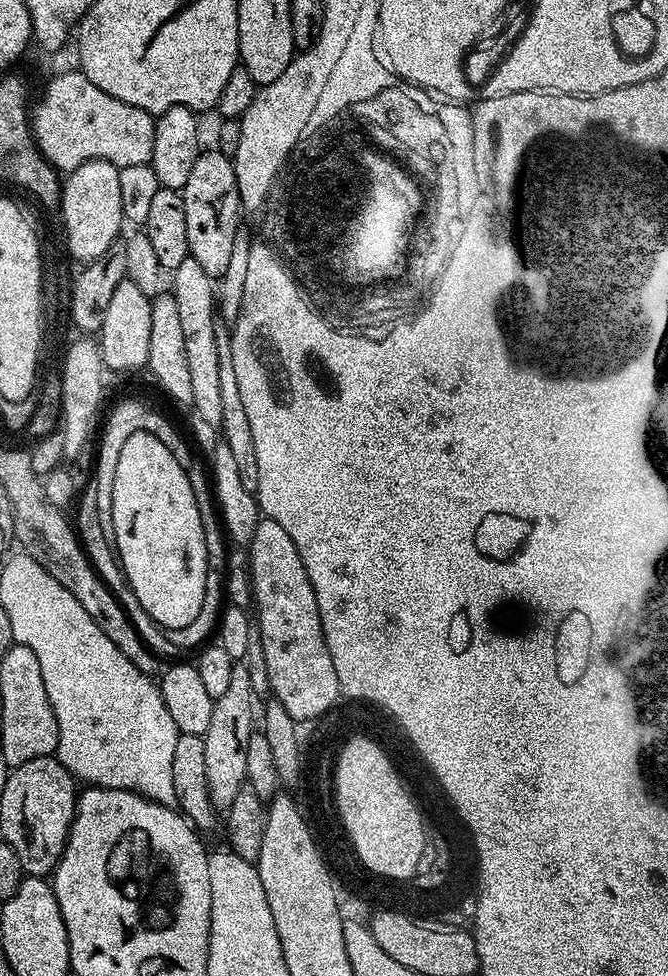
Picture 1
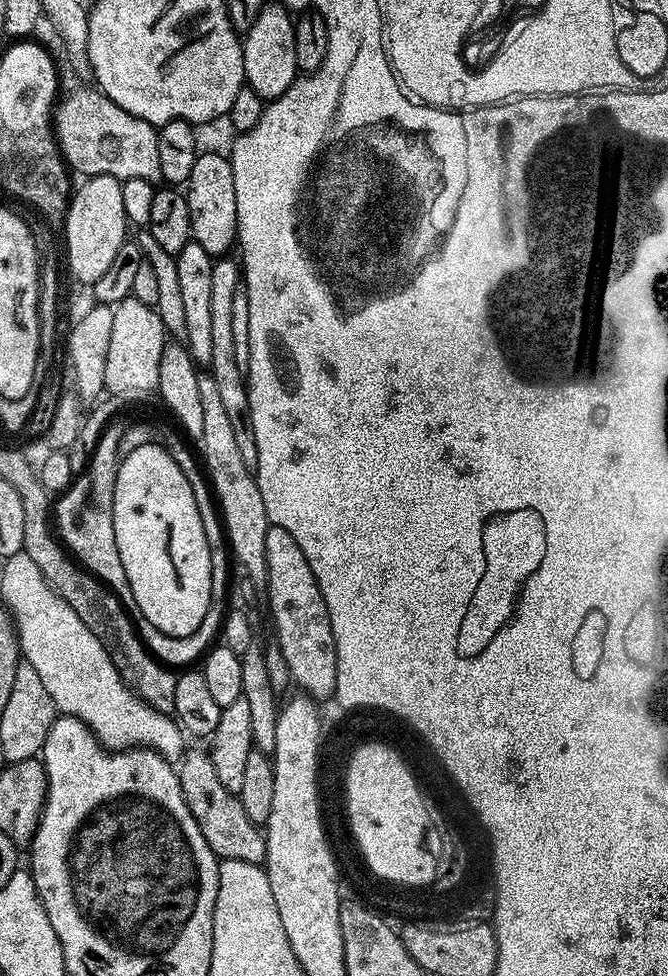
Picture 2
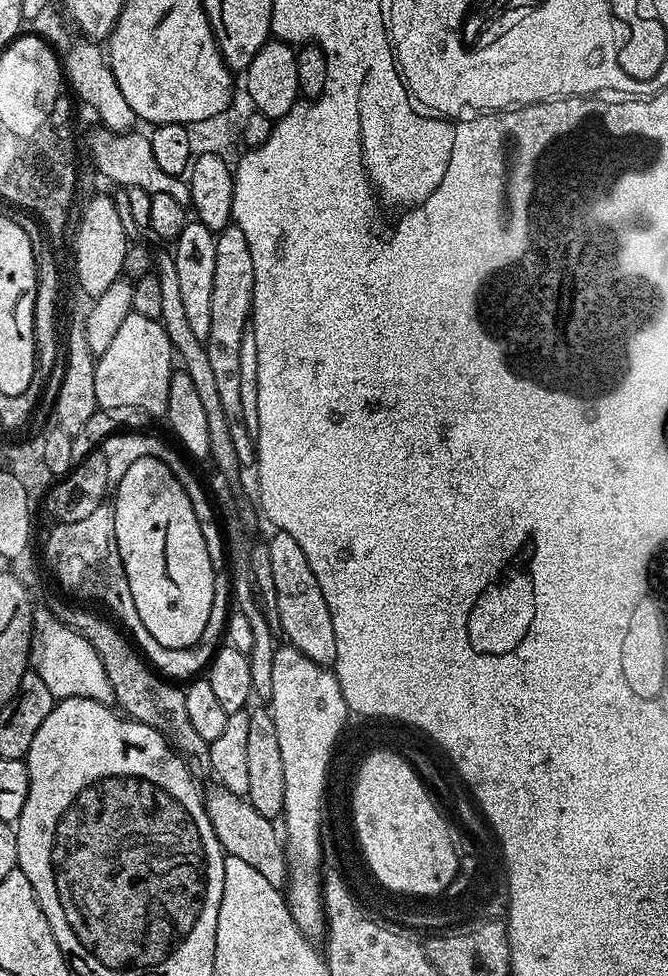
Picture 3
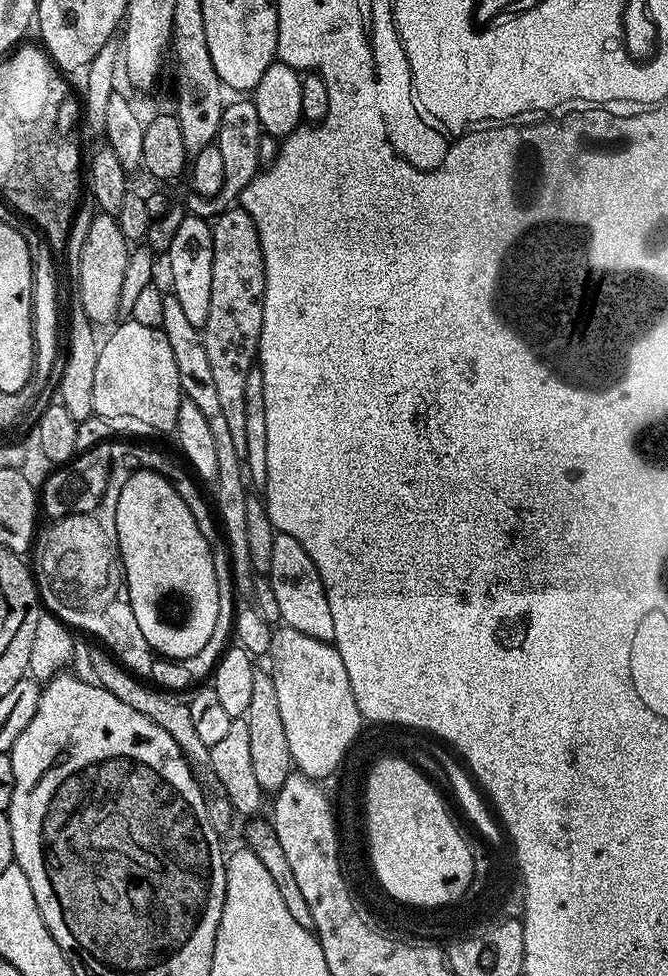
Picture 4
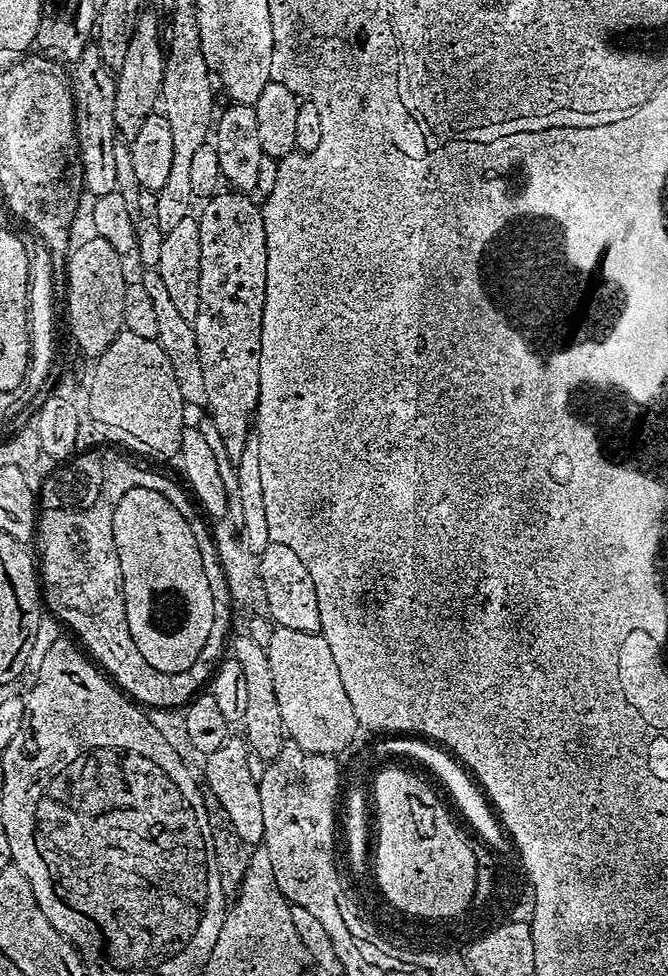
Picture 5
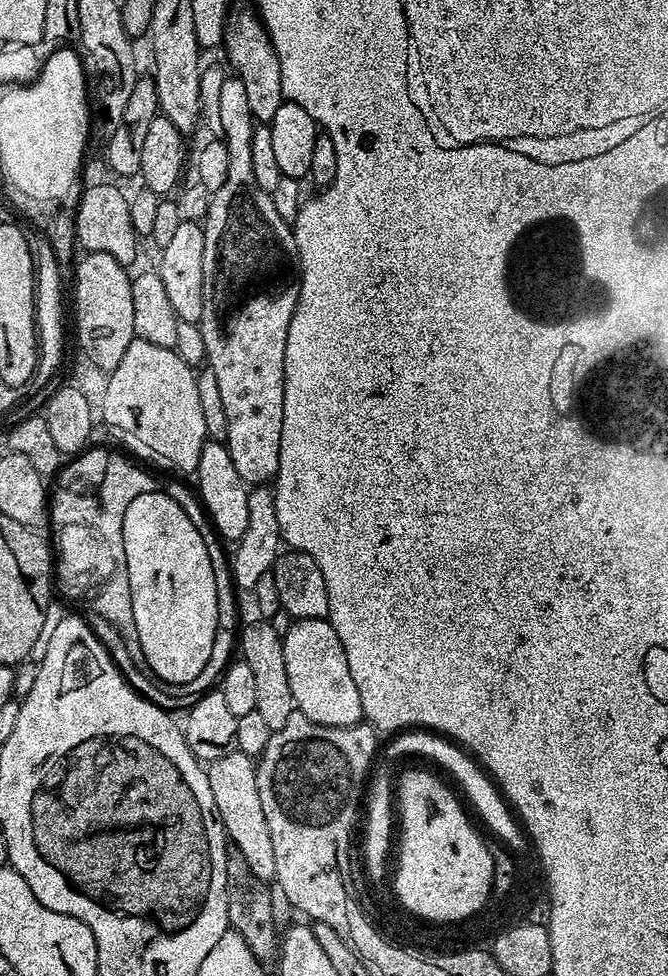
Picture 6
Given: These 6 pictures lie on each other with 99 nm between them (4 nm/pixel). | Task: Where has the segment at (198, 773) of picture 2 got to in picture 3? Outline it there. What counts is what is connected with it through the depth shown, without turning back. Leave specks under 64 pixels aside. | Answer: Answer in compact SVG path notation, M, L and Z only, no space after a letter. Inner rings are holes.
M213 783L212 788L204 788L204 809L210 818L210 826L214 826L214 834L221 848L227 855L242 858L253 870L258 870L270 886L283 889L288 883L288 862L284 855L281 833L273 821L262 818L258 810L244 796L226 790L221 784Z

